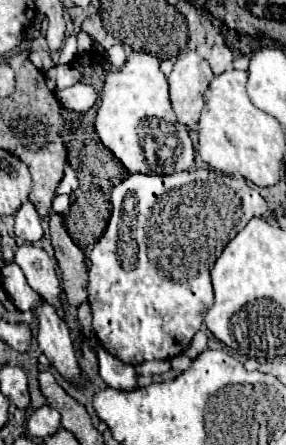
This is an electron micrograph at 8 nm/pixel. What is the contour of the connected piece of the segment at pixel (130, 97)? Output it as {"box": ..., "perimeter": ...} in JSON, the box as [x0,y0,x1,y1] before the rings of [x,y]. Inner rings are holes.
{"box":[94,53,194,175],"perimeter":[[[132,53],[120,71],[106,77],[94,127],[104,147],[114,153],[128,173],[170,175],[194,167],[190,133],[176,121],[160,61],[148,53]]]}

